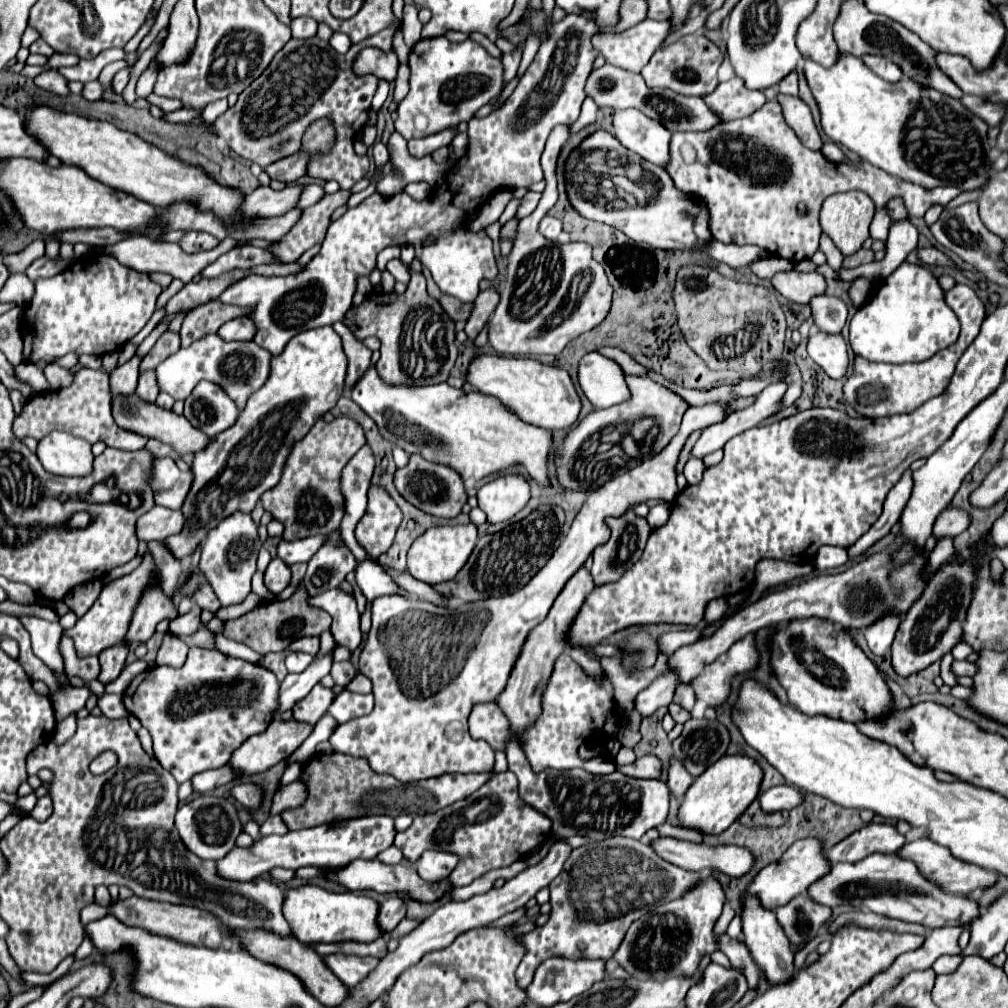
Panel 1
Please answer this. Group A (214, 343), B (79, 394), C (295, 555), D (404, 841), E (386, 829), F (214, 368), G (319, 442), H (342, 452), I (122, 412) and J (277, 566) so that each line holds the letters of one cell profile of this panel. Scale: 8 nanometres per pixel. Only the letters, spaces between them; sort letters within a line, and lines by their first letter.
A F
B
C
D
E
G H
I
J

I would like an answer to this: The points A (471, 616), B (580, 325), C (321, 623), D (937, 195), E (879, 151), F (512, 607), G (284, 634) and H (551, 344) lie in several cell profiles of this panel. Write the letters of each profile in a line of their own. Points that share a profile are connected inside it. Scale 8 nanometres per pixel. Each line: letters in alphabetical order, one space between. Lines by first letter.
A F
B H
C G
D
E

